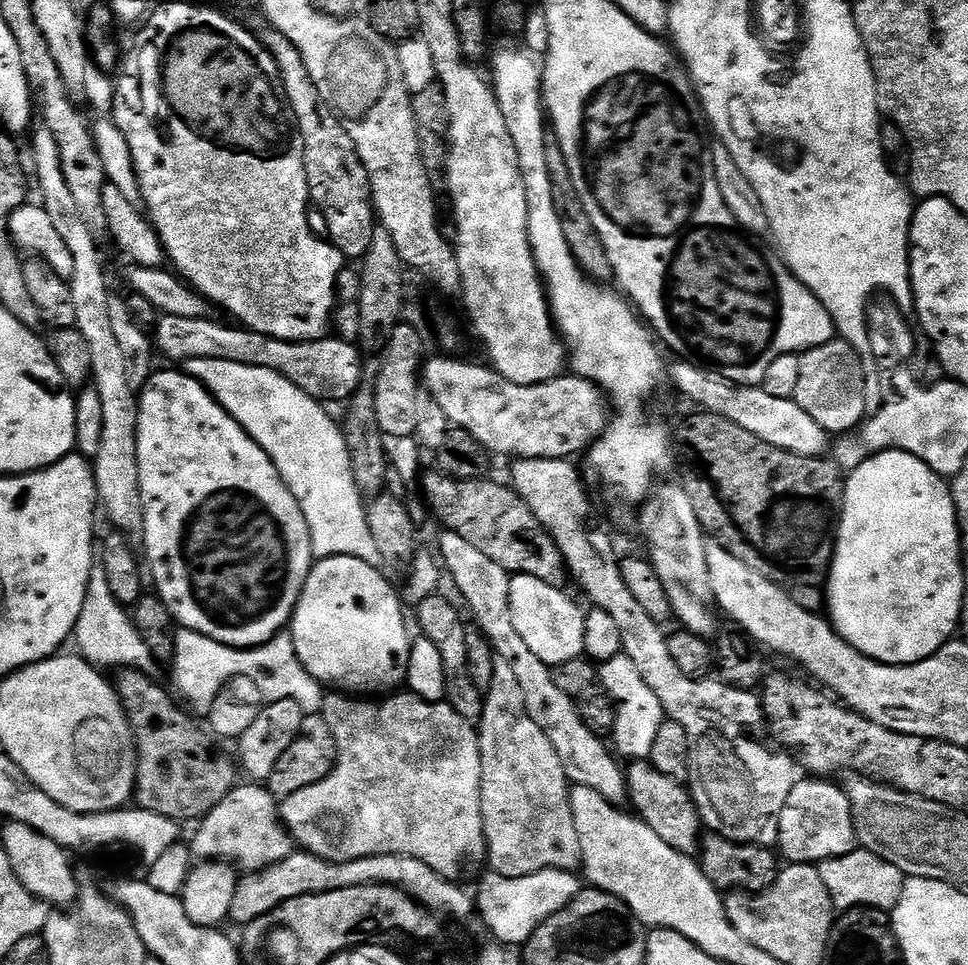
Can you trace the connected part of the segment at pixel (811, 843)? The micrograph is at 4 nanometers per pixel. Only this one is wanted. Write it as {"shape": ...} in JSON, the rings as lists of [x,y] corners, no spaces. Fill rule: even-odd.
{"shape":[[[828,778],[797,779],[794,790],[790,790],[790,798],[786,798],[786,806],[782,806],[780,842],[778,845],[779,855],[783,859],[785,856],[785,861],[788,864],[810,864],[816,866],[819,865],[821,860],[845,856],[857,851],[857,848],[856,820],[852,816],[852,803],[847,791],[841,785],[839,788],[836,782]]]}

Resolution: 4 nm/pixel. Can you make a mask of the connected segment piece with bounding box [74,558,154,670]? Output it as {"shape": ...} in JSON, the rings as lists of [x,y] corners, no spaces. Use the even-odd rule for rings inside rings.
{"shape":[[[99,558],[92,561],[86,602],[82,602],[82,614],[76,623],[74,644],[75,640],[80,647],[77,648],[79,655],[83,656],[89,664],[104,670],[109,670],[108,668],[148,670],[154,664],[150,650],[138,634],[125,605],[118,603],[114,594],[110,594],[110,585],[106,582],[106,566],[102,566]]]}

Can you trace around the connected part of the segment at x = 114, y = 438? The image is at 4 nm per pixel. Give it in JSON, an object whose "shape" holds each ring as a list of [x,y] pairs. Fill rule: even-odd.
{"shape":[[[40,126],[32,136],[32,164],[36,167],[36,180],[40,183],[40,196],[54,230],[58,230],[62,240],[74,258],[71,286],[74,294],[74,314],[76,328],[90,342],[92,359],[92,380],[98,398],[102,398],[102,450],[94,458],[94,471],[98,500],[112,519],[115,531],[136,538],[144,531],[144,503],[138,478],[138,414],[140,405],[137,393],[132,393],[132,380],[128,377],[130,362],[122,358],[118,338],[114,338],[114,326],[110,326],[110,293],[108,276],[104,273],[104,260],[100,257],[97,237],[88,229],[86,222],[78,215],[78,205],[66,184],[66,174],[62,174],[62,158],[58,142],[48,127]]]}

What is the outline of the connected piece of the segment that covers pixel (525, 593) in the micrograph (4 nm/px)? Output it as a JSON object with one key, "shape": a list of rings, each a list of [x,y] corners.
{"shape":[[[513,575],[510,582],[510,618],[514,618],[514,627],[530,651],[551,668],[579,659],[585,646],[585,613],[559,588],[533,576]]]}

